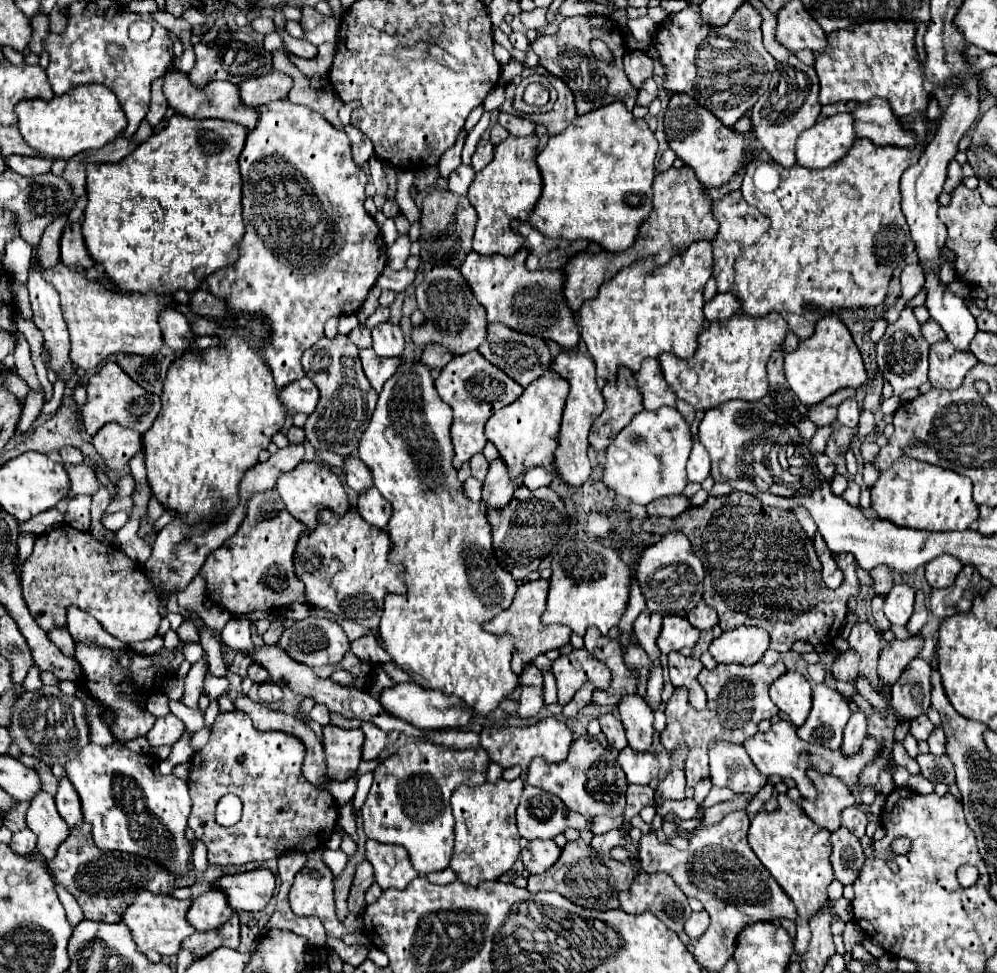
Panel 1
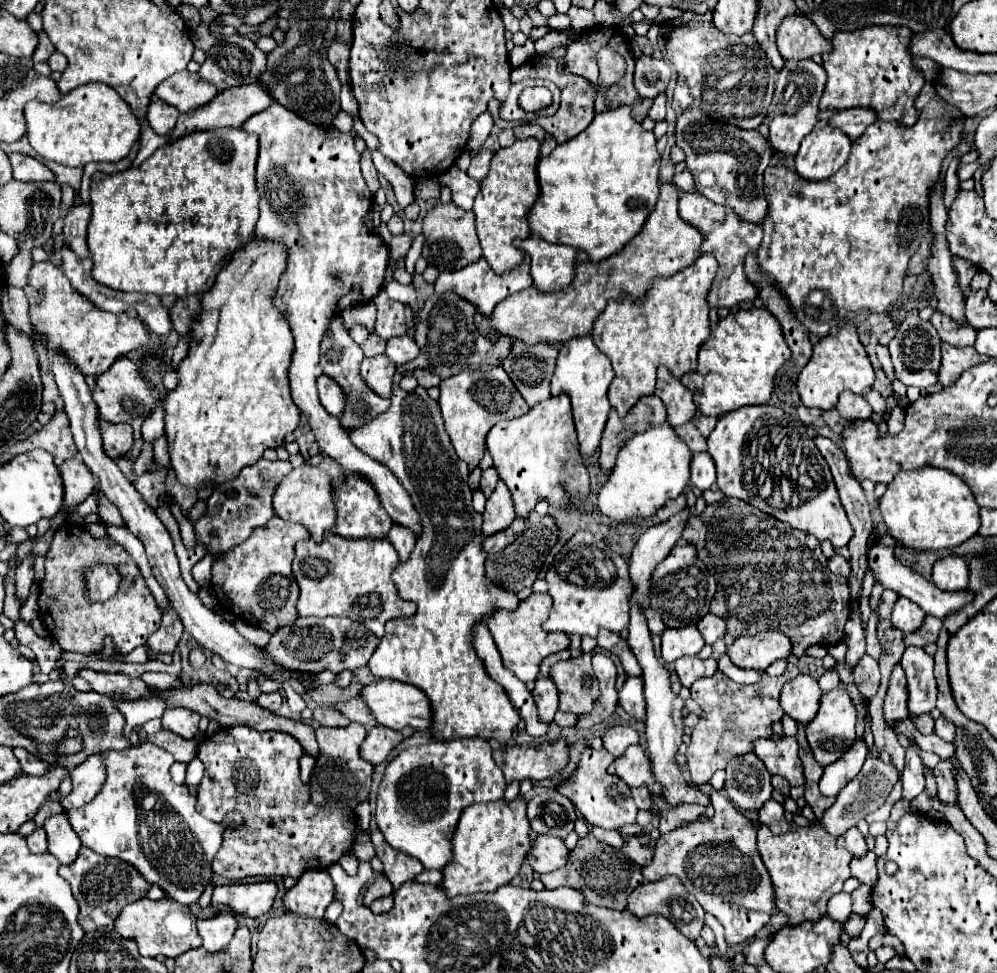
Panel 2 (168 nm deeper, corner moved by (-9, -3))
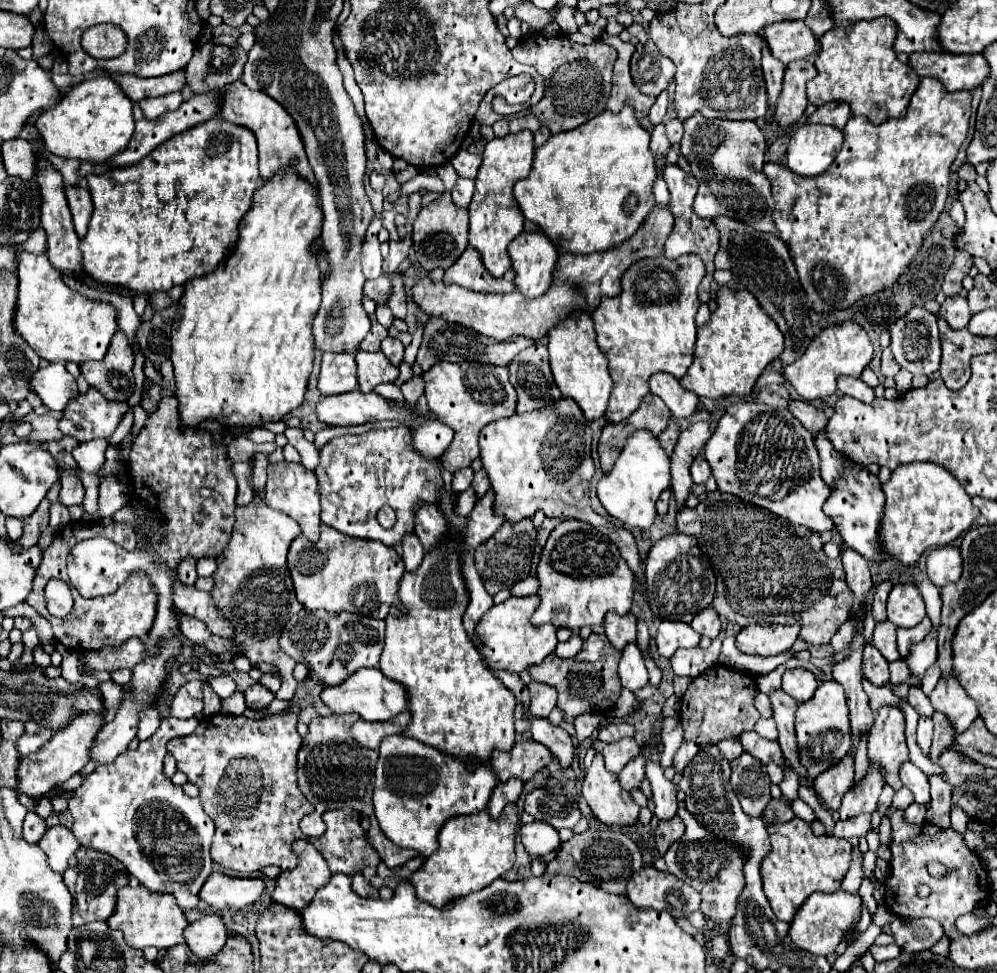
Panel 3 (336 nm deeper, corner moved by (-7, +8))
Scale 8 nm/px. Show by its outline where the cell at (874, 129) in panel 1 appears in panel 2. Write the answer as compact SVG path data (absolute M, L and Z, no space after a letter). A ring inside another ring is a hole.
M859 107L859 109L835 113L829 119L829 125L841 129L849 139L855 139L855 137L863 135L863 131L867 129L867 125L871 125L873 121L875 121L875 115L871 115L871 111L863 111Z

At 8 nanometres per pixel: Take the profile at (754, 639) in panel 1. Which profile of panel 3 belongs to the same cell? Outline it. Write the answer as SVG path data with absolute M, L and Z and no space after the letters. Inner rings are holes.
M751 624L737 634L737 648L745 654L759 654L759 656L777 656L787 652L799 634L799 624L793 626L761 626Z

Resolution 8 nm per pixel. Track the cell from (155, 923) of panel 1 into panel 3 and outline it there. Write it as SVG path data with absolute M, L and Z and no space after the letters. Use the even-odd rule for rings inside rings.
M125 886L117 892L117 906L113 916L107 920L107 926L111 930L119 930L123 932L125 940L129 946L133 948L147 948L147 946L155 946L159 950L167 950L171 946L183 944L183 930L189 924L185 912L181 910L181 906L177 904L177 900L173 900L173 896L169 894L159 894L159 892L147 892L145 886L139 888L131 888Z

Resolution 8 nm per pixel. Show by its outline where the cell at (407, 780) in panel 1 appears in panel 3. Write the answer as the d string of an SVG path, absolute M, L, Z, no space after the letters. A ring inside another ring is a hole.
M397 734L397 736L385 738L379 748L373 808L375 808L375 816L383 834L393 844L401 848L413 848L427 858L433 852L437 852L437 834L441 826L445 824L445 820L457 814L471 814L471 812L485 810L489 796L497 784L499 784L497 774L489 772L489 760L479 760L477 764L471 764L471 760L453 760L453 756L441 756L437 748L429 748L427 744L421 744L419 740Z

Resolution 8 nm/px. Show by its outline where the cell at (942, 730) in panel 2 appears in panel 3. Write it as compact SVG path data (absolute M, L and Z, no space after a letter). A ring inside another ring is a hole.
M953 674L939 680L935 690L929 694L929 700L931 700L935 712L949 716L949 722L953 724L953 730L957 734L965 732L971 726L971 722L979 716L975 702L969 700L969 696L959 686L959 682L955 680Z

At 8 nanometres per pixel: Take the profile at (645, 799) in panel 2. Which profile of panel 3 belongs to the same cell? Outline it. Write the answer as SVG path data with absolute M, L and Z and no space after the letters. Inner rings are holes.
M637 756L635 760L631 760L619 774L619 782L625 790L633 790L633 788L639 788L643 778L645 778L645 758L643 756Z

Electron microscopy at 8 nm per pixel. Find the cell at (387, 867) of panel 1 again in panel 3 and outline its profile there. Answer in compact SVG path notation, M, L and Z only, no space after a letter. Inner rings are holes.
M373 814L369 816L369 822L371 822L371 826L369 826L371 842L373 842L375 850L379 852L381 860L385 862L387 868L397 868L397 866L401 866L401 864L405 864L407 860L411 860L411 858L417 856L415 850L405 850L405 848L395 846L395 844L381 832L381 828L379 828L379 824L377 824L377 818L375 818Z

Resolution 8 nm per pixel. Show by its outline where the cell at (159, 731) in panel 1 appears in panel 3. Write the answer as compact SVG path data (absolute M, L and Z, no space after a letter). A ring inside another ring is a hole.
M193 680L179 688L179 692L173 696L171 702L171 716L175 718L191 718L203 712L203 700L201 700L201 682Z

